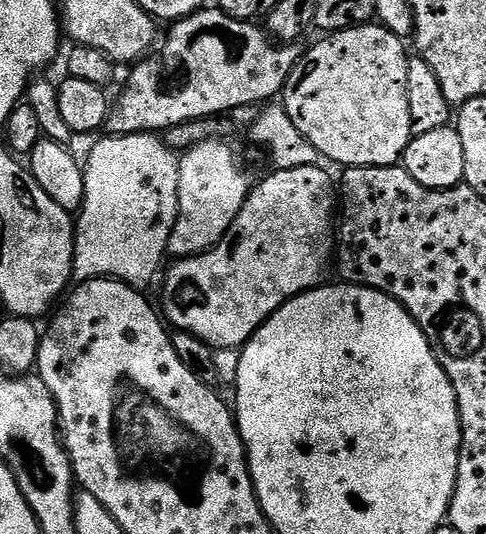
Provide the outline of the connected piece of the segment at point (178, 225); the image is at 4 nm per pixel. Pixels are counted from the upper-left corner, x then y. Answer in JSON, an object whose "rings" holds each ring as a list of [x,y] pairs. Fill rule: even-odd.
{"rings":[[[224,141],[199,143],[180,158],[177,218],[168,248],[174,258],[196,257],[212,249],[225,238],[226,231],[235,223],[243,203],[249,198],[249,177],[241,170],[229,147]]]}

